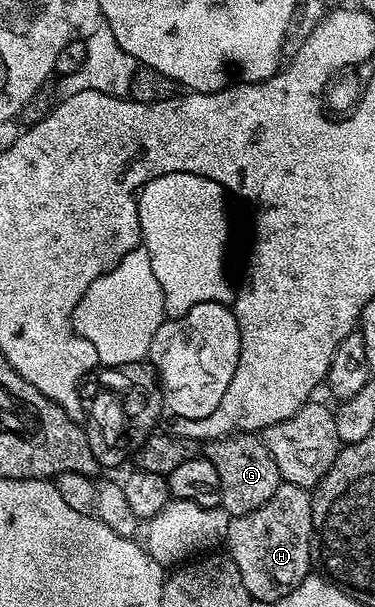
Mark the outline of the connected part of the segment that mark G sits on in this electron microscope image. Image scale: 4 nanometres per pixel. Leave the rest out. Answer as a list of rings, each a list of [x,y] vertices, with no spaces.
[[[237,432],[229,434],[227,438],[213,438],[212,441],[203,443],[203,457],[218,468],[220,481],[220,501],[222,506],[232,516],[249,514],[254,508],[262,508],[270,496],[281,484],[278,464],[274,464],[274,456],[264,446],[263,441],[255,433]]]

